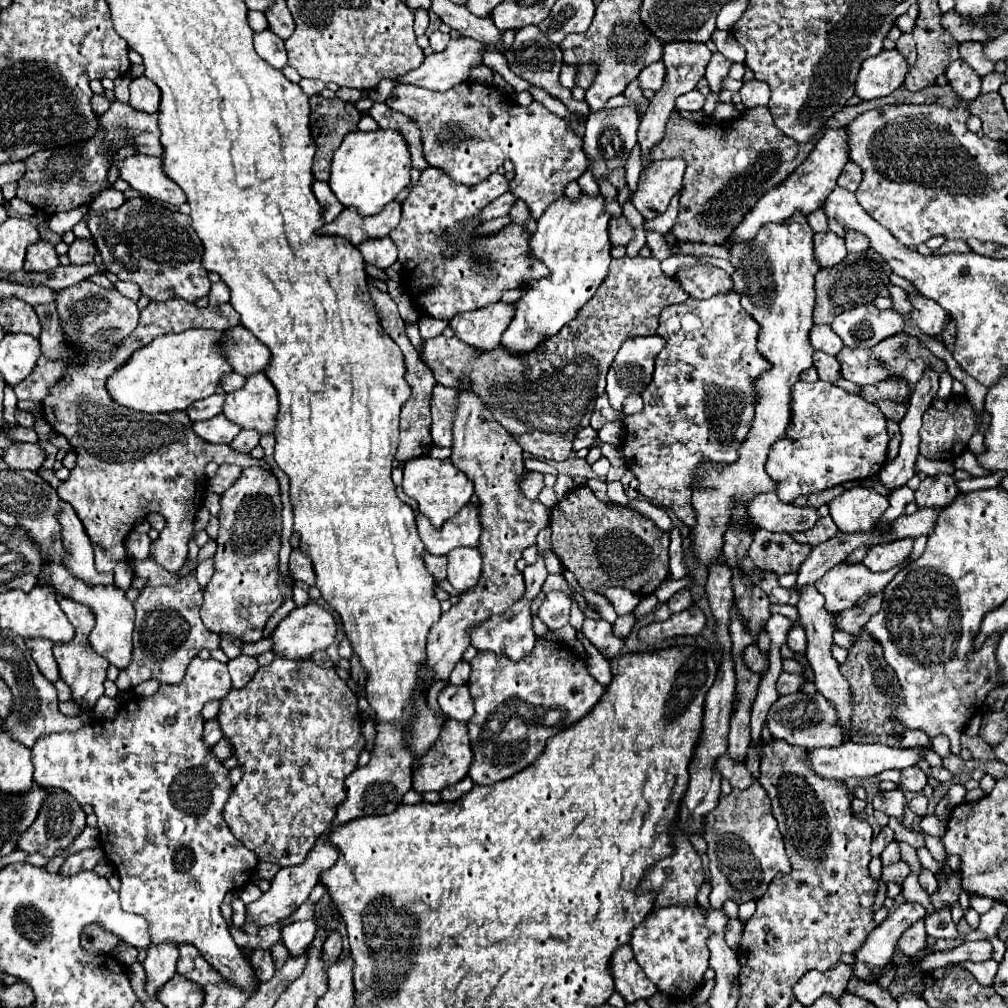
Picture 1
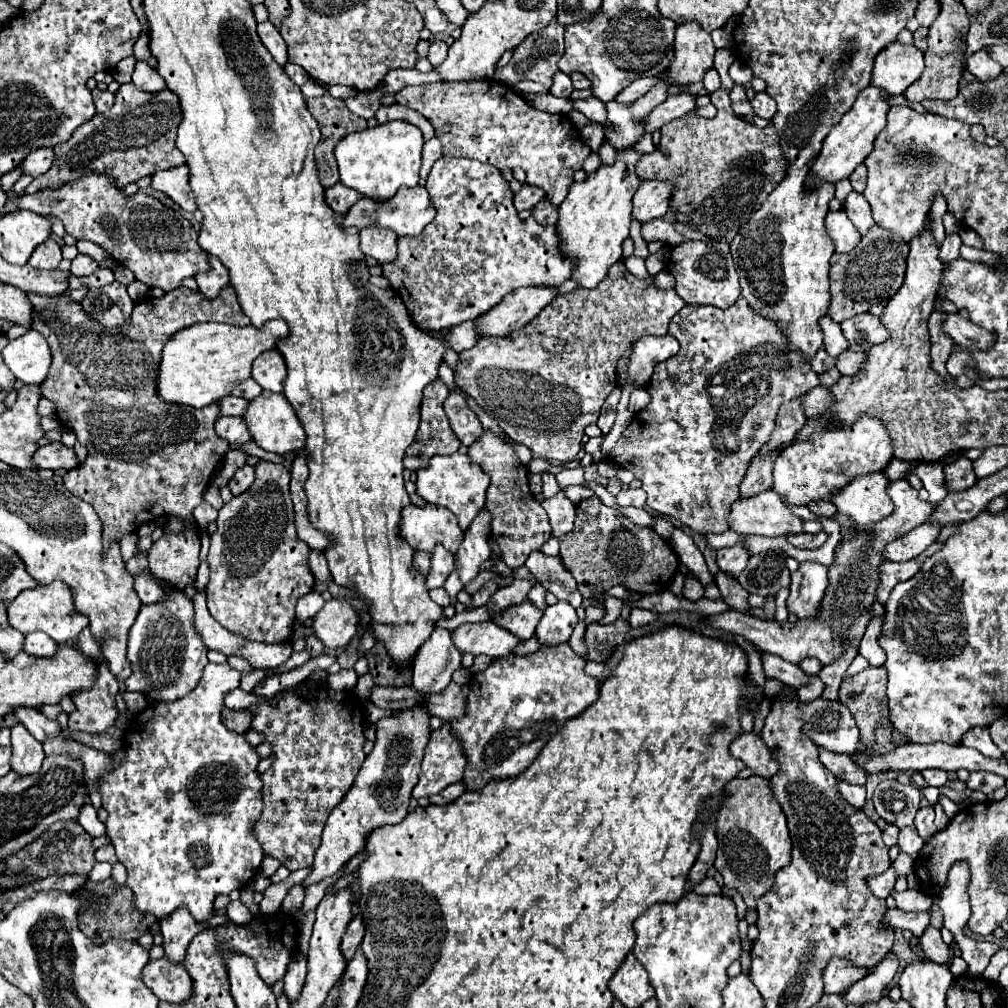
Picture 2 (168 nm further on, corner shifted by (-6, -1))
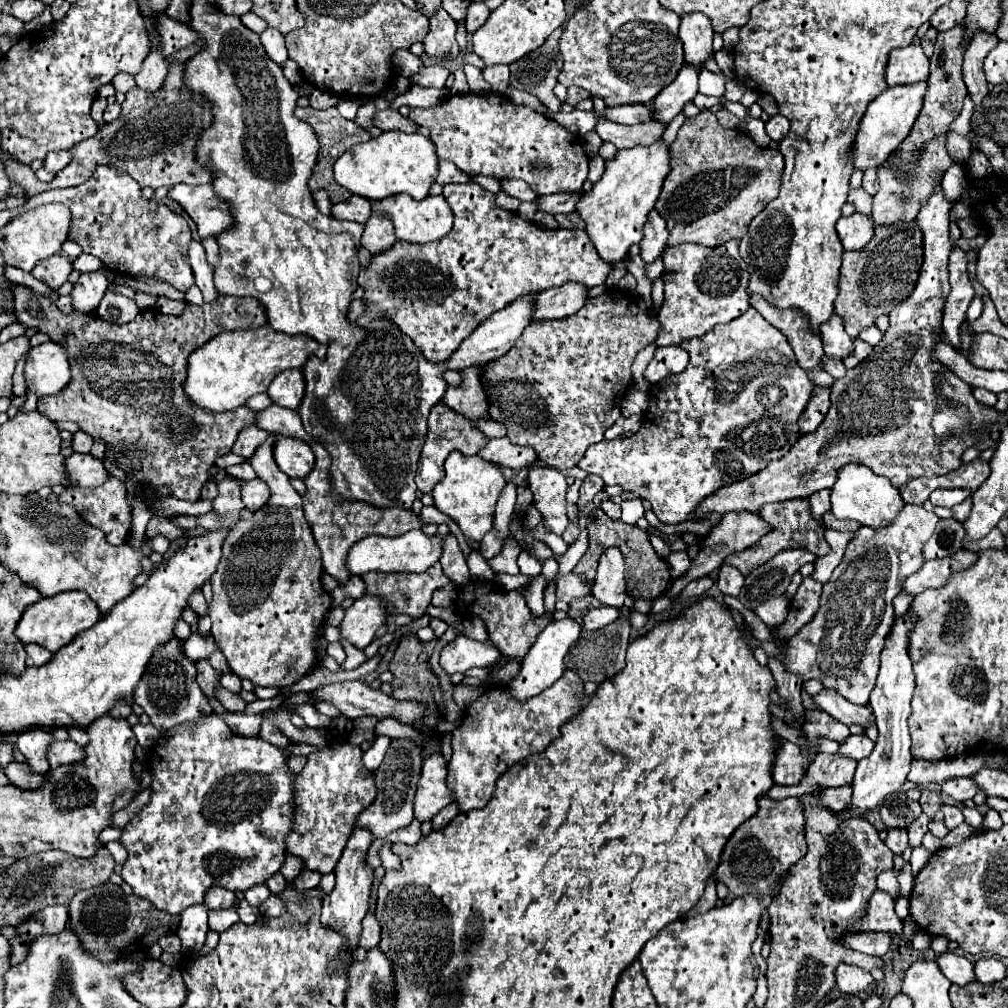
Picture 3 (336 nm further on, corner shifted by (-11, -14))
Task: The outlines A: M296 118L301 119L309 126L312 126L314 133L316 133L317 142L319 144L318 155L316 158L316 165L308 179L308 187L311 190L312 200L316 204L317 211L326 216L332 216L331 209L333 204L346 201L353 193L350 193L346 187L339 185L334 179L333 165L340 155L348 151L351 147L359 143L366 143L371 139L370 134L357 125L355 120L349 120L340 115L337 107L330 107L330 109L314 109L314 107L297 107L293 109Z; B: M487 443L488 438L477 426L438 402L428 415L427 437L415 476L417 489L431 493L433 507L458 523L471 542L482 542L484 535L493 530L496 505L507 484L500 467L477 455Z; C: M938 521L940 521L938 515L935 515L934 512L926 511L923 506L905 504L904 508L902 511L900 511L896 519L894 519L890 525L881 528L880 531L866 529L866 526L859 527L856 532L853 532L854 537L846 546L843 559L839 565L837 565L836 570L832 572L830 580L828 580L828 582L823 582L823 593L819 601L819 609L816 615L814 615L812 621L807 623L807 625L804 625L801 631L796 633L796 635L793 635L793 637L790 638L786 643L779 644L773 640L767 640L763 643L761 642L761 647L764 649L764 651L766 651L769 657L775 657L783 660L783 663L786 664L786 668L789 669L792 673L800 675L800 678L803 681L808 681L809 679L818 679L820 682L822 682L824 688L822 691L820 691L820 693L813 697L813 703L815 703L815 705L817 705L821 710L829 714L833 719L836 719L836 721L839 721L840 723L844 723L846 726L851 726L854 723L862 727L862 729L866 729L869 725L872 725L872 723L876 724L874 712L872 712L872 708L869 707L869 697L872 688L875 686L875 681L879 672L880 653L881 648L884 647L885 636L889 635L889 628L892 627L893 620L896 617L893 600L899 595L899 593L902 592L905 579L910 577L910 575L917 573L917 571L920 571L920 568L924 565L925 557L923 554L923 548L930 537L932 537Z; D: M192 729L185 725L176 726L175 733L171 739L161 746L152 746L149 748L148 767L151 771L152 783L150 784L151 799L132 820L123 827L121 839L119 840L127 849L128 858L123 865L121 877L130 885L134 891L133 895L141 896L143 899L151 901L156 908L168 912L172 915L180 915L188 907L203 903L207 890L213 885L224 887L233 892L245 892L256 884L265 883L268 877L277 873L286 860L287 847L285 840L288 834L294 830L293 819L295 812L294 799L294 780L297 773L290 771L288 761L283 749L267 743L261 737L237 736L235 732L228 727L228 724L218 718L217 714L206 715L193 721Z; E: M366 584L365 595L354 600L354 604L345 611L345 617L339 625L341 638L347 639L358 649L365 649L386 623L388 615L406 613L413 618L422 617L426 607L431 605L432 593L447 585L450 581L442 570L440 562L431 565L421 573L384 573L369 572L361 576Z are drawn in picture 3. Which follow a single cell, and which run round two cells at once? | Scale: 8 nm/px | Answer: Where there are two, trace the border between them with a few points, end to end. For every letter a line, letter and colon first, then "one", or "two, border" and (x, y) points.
A: two, border (311, 191), (323, 188), (329, 194), (333, 203)
B: two, border (476, 454), (453, 450), (443, 463), (443, 476), (431, 492)
C: two, border (824, 688), (834, 690), (850, 702), (859, 705), (868, 704)
D: one
E: two, border (365, 594), (370, 593), (379, 596), (386, 604), (386, 610), (390, 614)

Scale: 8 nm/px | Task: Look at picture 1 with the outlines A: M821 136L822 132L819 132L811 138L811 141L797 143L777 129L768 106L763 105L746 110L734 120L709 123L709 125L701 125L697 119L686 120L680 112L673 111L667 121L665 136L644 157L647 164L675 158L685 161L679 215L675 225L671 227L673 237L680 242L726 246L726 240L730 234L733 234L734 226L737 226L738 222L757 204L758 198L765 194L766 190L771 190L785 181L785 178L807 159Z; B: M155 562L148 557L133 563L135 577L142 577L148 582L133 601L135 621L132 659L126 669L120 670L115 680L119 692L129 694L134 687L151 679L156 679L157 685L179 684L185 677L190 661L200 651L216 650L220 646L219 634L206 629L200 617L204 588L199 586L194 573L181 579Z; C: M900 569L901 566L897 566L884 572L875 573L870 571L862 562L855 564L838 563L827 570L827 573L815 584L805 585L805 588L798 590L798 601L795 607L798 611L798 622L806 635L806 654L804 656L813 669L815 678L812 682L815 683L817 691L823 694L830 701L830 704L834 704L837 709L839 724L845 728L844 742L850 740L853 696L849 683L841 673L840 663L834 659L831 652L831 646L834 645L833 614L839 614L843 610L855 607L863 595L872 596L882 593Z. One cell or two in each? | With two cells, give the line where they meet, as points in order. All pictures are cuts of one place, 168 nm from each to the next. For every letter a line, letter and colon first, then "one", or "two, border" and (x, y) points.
A: one
B: one
C: two, border (814, 584), (816, 590), (824, 598), (824, 606), (833, 613)

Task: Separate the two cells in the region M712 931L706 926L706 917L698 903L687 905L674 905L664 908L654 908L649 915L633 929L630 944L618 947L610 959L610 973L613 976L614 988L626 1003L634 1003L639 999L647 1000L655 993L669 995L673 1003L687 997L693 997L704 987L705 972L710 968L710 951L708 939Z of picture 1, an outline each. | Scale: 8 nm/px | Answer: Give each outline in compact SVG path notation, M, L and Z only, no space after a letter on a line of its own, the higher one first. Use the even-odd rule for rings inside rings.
M698 903L654 908L633 929L630 947L645 975L658 992L669 995L673 1003L693 997L704 987L705 972L710 968L708 939L712 931L706 926L706 917Z
M630 944L618 947L610 959L610 973L613 976L614 988L626 1003L639 999L647 1000L655 993L657 987L647 979L641 966L637 964Z

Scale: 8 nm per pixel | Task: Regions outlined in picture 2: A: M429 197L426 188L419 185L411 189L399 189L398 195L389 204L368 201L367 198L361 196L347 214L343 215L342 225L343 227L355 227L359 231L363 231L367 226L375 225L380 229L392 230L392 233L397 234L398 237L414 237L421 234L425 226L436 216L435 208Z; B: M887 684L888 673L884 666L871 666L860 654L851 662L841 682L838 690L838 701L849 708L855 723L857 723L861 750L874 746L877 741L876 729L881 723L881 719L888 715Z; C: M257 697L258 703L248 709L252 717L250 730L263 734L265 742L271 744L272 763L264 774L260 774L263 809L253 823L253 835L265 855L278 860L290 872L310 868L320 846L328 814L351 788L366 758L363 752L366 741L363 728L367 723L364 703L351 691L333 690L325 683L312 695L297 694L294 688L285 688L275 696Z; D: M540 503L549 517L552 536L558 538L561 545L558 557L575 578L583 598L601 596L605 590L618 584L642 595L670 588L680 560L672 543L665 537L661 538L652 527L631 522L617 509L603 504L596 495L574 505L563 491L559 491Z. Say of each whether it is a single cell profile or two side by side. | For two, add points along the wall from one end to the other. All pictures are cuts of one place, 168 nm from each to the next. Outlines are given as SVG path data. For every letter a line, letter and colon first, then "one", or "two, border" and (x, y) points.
A: one
B: two, border (870, 665), (856, 673), (843, 679)
C: one
D: two, border (576, 505), (572, 527), (558, 539)

